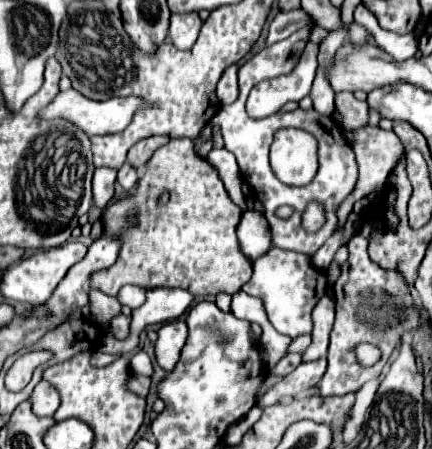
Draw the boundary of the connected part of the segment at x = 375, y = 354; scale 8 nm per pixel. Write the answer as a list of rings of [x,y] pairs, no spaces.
[[[359,344],[355,346],[355,356],[361,366],[373,366],[375,362],[381,360],[381,350],[373,344]]]

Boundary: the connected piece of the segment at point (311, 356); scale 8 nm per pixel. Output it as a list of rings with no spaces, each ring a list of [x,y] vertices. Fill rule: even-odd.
[[[331,294],[323,296],[321,302],[313,310],[313,340],[311,346],[303,354],[303,362],[309,360],[319,360],[327,356],[327,346],[329,346],[329,334],[333,328],[333,316],[335,316],[335,300]]]

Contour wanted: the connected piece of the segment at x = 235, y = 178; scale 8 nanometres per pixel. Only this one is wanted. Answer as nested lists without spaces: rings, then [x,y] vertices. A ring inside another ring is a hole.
[[[213,148],[209,152],[207,160],[217,168],[217,172],[219,172],[219,176],[221,176],[221,180],[223,180],[223,184],[225,184],[229,196],[231,196],[231,200],[245,212],[247,210],[247,200],[245,200],[245,196],[241,192],[241,182],[243,180],[239,176],[239,166],[235,162],[235,156],[231,152],[227,152],[225,148],[219,148],[219,150]]]

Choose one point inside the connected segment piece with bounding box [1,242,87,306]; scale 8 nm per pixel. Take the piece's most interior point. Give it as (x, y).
(32, 280)

